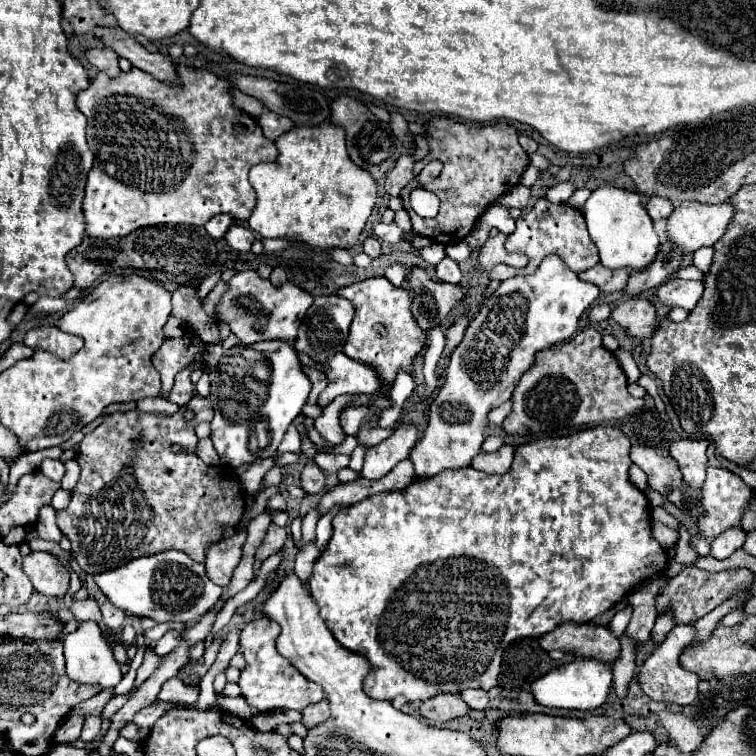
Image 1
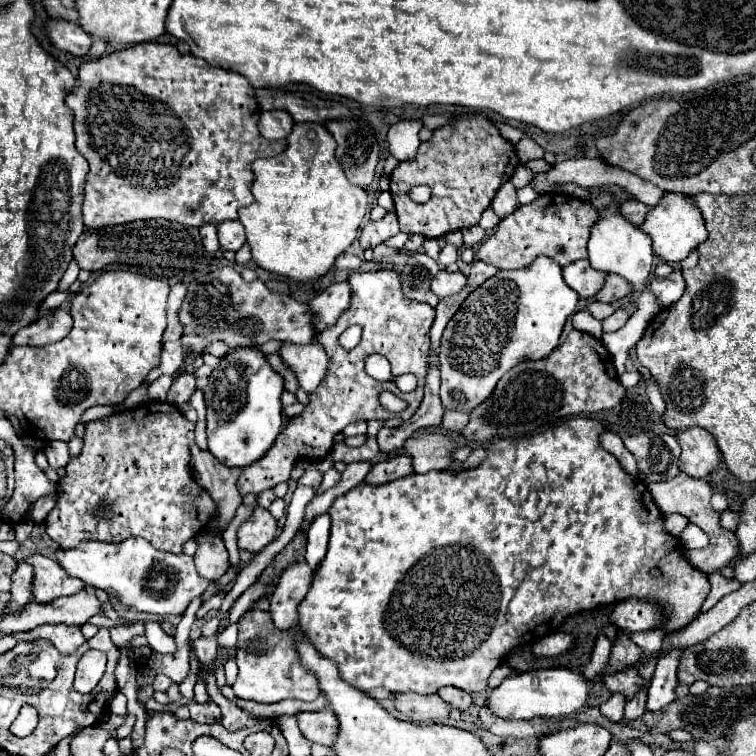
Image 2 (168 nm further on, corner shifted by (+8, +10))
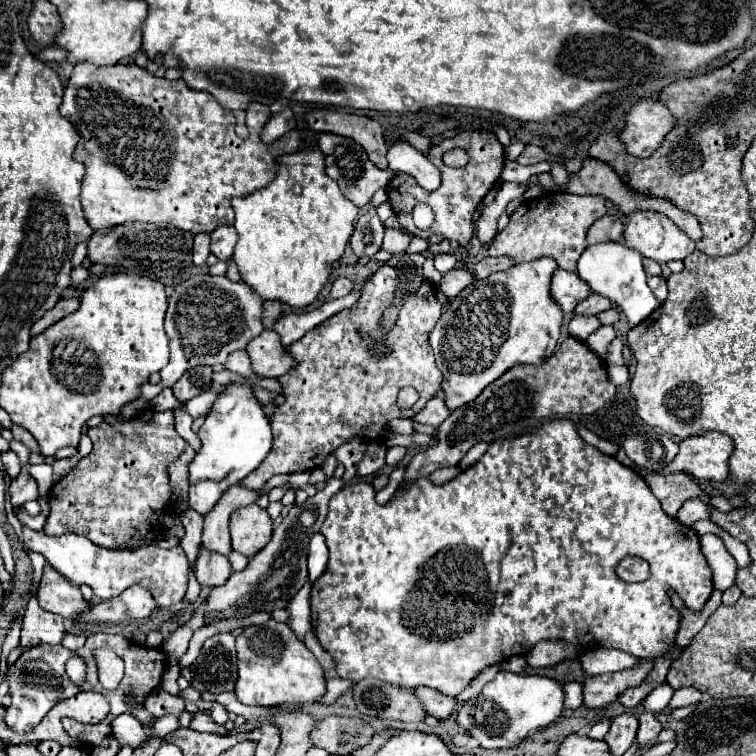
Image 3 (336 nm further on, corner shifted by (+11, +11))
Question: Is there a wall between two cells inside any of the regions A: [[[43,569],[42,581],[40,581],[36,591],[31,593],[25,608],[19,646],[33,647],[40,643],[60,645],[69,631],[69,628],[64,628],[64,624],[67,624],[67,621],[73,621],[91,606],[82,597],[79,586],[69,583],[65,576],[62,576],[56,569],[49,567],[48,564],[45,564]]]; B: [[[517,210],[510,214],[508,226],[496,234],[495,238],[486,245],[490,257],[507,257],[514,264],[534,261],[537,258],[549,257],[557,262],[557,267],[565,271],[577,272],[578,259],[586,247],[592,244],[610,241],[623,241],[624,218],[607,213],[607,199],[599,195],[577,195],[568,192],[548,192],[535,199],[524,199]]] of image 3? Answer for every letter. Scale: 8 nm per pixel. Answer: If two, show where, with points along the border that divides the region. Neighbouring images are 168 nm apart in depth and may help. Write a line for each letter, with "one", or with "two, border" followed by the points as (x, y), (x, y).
A: two, border (34, 592), (37, 602), (44, 609), (60, 615), (66, 621)
B: two, border (607, 213), (602, 215), (588, 229), (586, 241), (589, 244)

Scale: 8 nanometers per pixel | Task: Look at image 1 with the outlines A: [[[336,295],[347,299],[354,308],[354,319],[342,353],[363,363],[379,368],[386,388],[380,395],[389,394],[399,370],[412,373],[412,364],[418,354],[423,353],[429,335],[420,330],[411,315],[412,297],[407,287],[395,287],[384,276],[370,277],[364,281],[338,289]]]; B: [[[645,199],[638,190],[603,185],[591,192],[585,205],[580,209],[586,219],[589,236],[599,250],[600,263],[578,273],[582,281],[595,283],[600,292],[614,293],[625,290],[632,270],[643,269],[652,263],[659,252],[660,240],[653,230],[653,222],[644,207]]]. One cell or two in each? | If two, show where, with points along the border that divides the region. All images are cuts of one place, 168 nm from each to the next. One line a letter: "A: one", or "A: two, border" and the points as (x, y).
A: one
B: two, border (600, 263), (610, 268), (626, 267), (630, 271)

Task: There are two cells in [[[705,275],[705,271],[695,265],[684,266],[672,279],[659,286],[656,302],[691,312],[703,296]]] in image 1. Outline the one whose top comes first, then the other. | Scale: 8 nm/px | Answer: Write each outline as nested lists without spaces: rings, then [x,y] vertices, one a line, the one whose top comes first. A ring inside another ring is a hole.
[[[695,265],[684,266],[680,271],[677,271],[678,278],[685,280],[705,280],[705,271],[701,271],[699,267],[695,267]]]
[[[674,276],[659,286],[655,300],[670,308],[682,307],[691,312],[703,296],[704,287],[704,280],[685,280]]]

